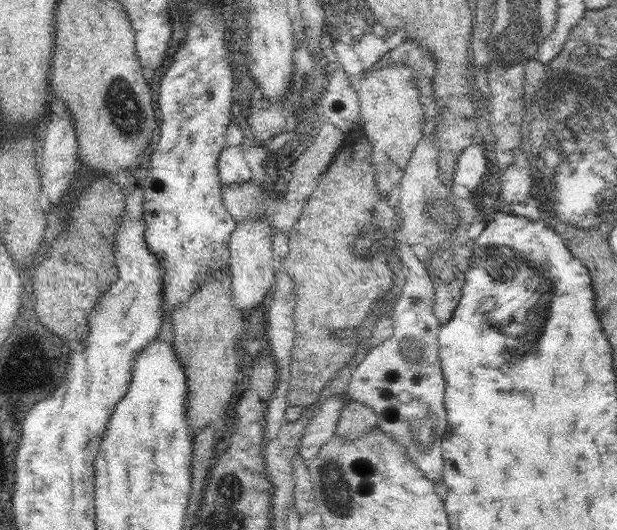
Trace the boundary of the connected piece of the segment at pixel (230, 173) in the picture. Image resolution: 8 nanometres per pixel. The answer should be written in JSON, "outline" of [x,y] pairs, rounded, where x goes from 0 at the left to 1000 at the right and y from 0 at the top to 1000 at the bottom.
{"outline":[[[384,266],[366,272],[355,291],[353,323],[361,347],[386,349],[407,342],[407,321]]]}

